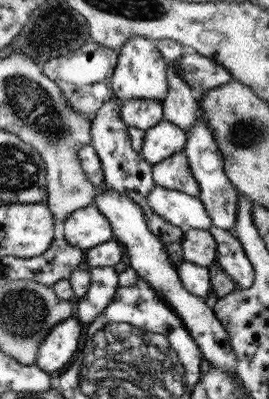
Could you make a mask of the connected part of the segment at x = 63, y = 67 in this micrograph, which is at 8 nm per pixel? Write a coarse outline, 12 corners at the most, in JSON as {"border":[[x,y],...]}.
{"border":[[91,41],[41,69],[93,121],[114,95],[116,50]]}

